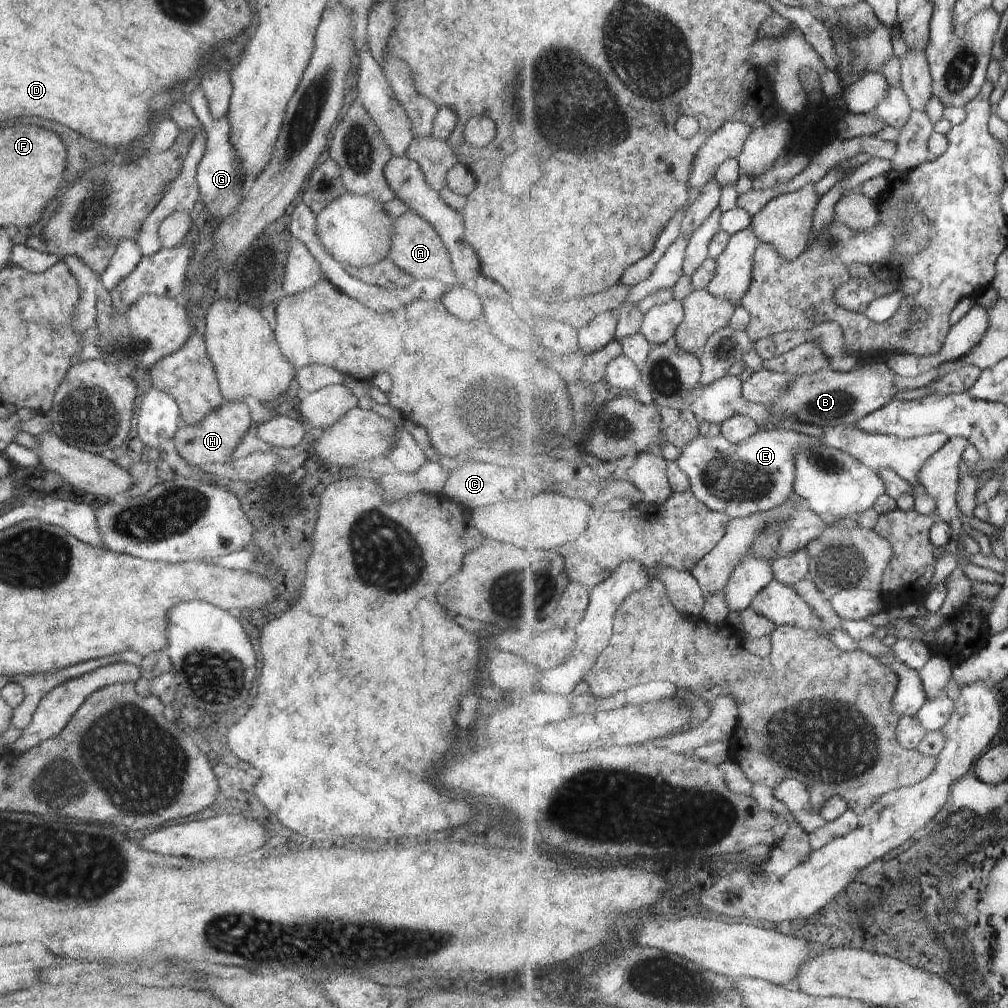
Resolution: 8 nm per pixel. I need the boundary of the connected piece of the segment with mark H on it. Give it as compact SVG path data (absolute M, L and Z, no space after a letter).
M225 402L220 408L210 412L200 424L182 425L175 434L173 451L177 451L179 456L196 470L200 470L203 464L222 464L230 460L230 454L242 442L252 423L252 416L245 402Z

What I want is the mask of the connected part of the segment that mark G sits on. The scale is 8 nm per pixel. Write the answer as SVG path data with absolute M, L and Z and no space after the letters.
M198 87L192 92L188 91L187 97L192 112L201 122L201 126L206 132L206 150L204 150L204 156L202 156L198 168L196 168L196 184L208 212L222 220L242 200L242 186L244 186L242 164L240 164L240 158L236 156L234 146L230 144L230 124L228 124L228 120L226 120L226 117L222 120L214 120L210 116L208 102L204 98L202 87Z

